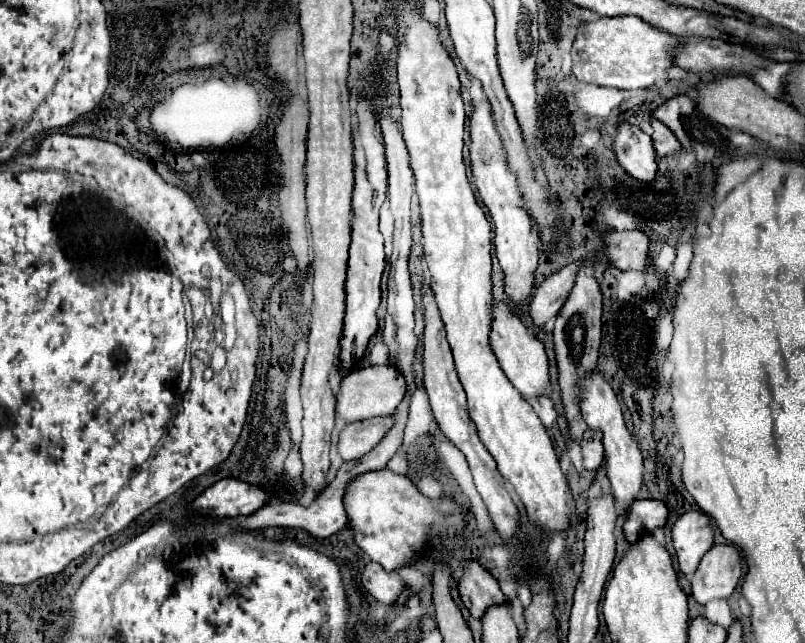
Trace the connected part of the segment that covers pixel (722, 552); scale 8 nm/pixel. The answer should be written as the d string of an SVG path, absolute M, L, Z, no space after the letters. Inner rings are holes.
M713 545L709 549L709 553L701 559L701 563L691 579L691 589L693 589L691 597L701 605L705 605L713 599L727 599L735 591L741 573L743 573L743 569L741 569L739 549L735 545Z

